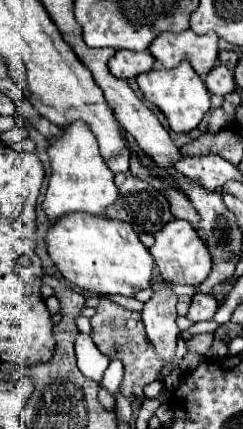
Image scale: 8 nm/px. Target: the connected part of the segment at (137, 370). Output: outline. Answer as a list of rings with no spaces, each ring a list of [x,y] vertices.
[[[99,297],[99,303],[95,309],[97,309],[97,313],[91,317],[91,327],[93,327],[91,339],[93,339],[95,347],[101,353],[105,353],[107,357],[111,357],[111,353],[113,353],[113,357],[121,359],[121,363],[125,365],[121,393],[127,397],[131,393],[137,397],[137,401],[143,401],[145,399],[145,393],[143,393],[145,385],[149,385],[151,381],[157,381],[157,377],[163,371],[163,365],[159,365],[159,359],[155,357],[155,353],[151,353],[151,343],[147,341],[141,313],[127,311],[121,305],[113,303],[109,297]]]

